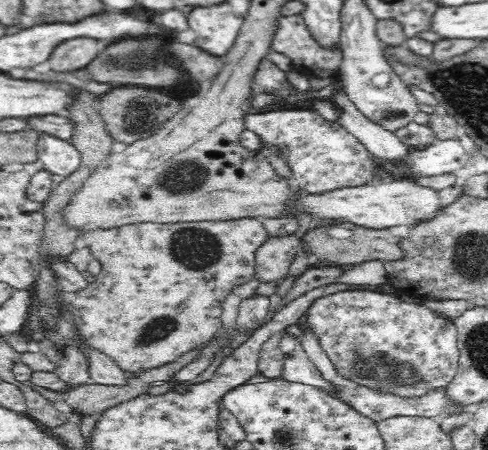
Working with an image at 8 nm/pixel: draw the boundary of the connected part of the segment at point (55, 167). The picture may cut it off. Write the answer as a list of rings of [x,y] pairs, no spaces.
[[[45,132],[40,134],[39,144],[37,144],[38,159],[43,162],[46,171],[67,178],[79,170],[80,152],[69,141],[61,140]]]

